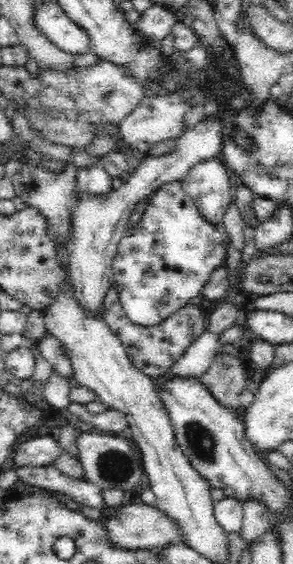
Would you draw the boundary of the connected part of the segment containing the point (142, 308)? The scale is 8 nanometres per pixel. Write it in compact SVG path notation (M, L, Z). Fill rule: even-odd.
M180 181L162 185L149 200L140 222L130 223L112 261L113 280L118 285L121 306L133 323L143 327L161 323L161 320L186 307L190 299L200 296L211 272L227 259L227 249L231 246L223 225L217 226L202 216L195 200L185 193Z

